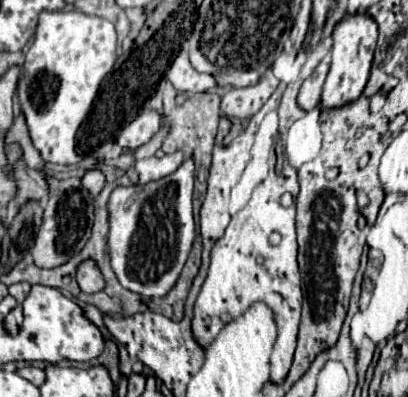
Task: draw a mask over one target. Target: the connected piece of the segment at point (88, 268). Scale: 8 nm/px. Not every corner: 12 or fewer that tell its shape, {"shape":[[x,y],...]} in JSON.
{"shape":[[96,260],[80,262],[76,282],[86,294],[100,292],[106,284]]}

